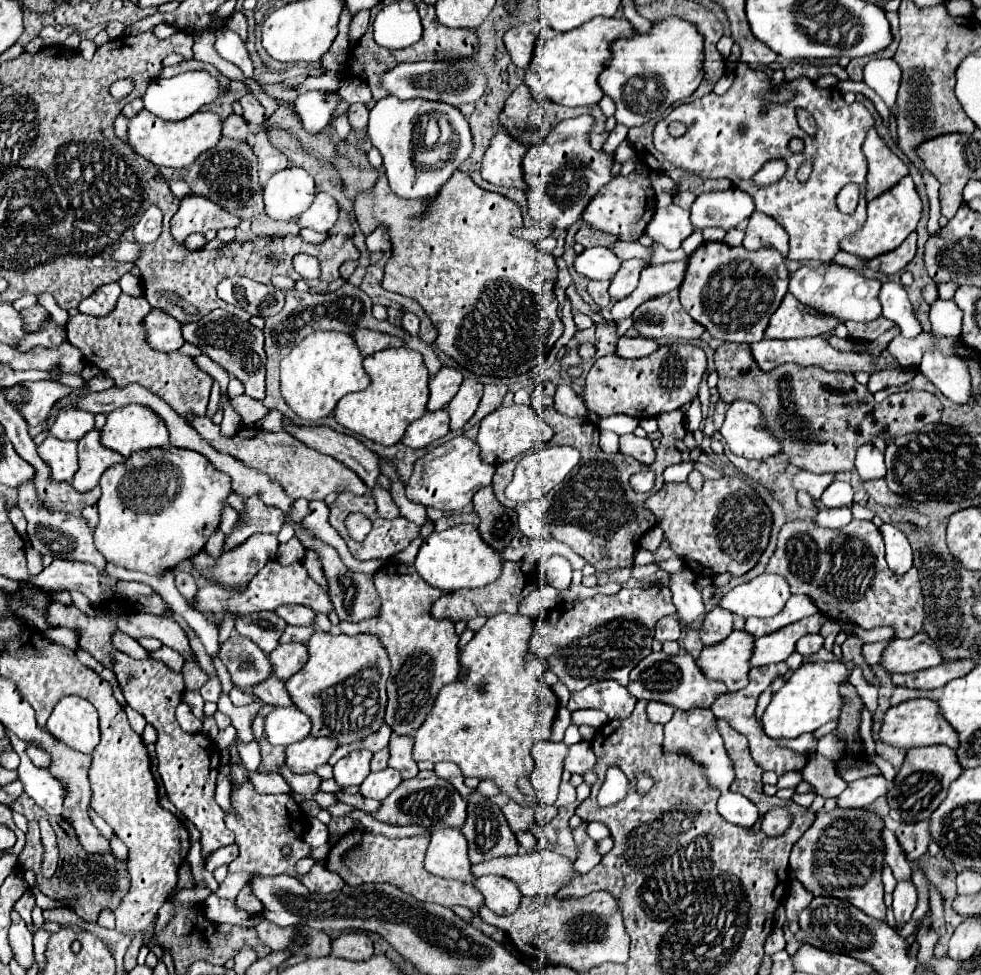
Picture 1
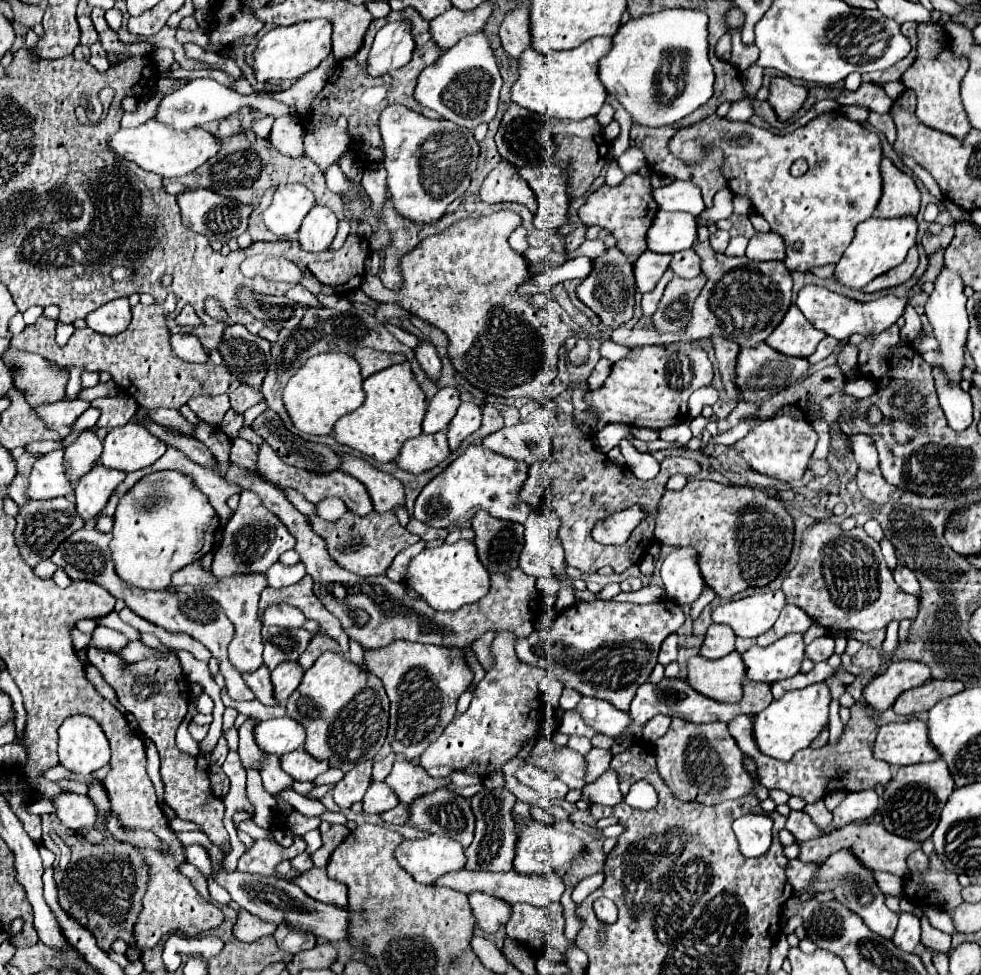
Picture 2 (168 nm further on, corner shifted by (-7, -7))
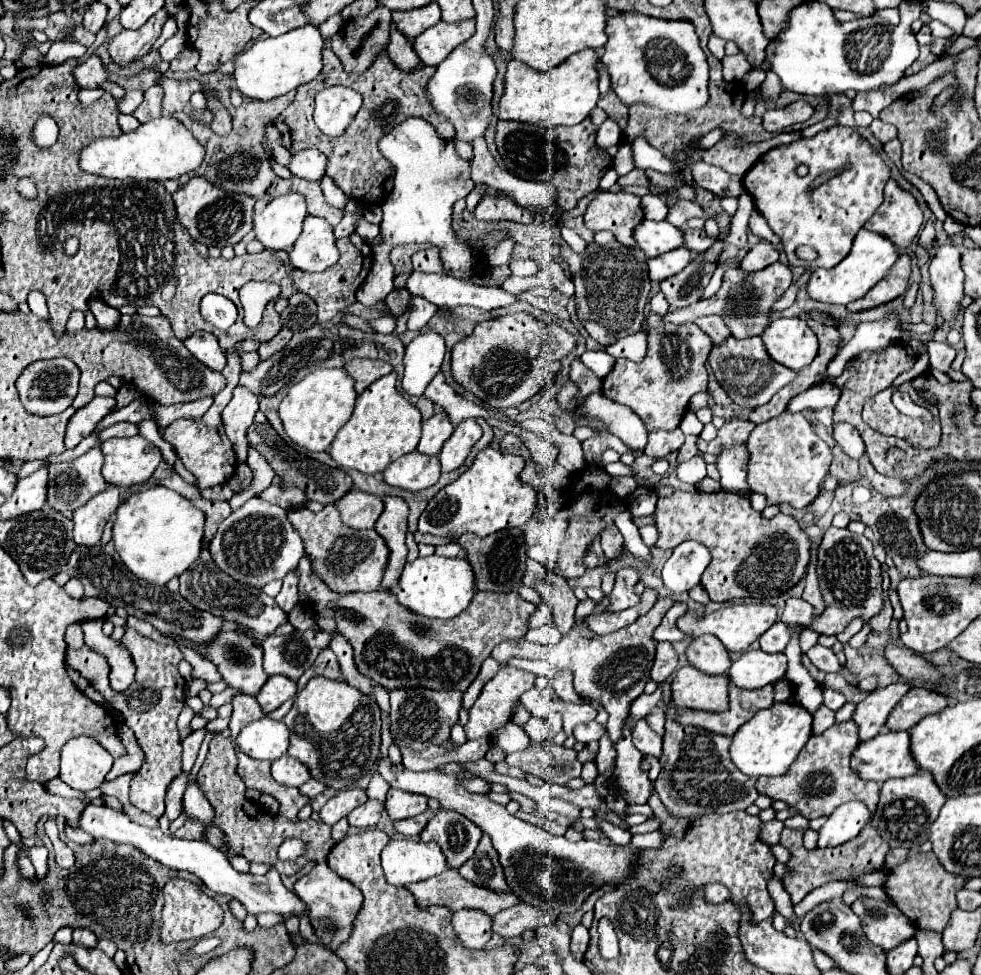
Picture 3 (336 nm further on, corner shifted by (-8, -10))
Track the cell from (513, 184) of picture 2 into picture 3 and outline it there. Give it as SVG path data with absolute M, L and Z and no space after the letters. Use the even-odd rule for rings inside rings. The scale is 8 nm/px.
M483 198L477 208L475 208L475 218L477 220L487 220L487 222L499 222L499 220L513 220L521 224L531 224L533 216L519 208L517 204L509 202L507 198Z

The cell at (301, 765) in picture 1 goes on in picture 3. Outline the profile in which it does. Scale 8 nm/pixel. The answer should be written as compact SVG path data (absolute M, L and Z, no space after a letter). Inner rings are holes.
M287 754L271 762L271 776L275 782L279 782L283 786L295 786L295 788L305 784L311 778L307 768L303 768L303 764L299 760L295 760Z

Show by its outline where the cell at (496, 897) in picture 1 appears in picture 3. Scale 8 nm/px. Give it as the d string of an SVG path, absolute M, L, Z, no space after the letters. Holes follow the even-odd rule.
M459 910L451 918L459 944L469 950L481 950L491 938L491 916L479 910Z

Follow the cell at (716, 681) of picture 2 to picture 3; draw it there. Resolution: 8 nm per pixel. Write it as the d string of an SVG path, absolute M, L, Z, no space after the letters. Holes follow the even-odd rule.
M683 666L671 682L671 706L675 710L707 710L723 712L729 708L729 678L709 676L697 668Z

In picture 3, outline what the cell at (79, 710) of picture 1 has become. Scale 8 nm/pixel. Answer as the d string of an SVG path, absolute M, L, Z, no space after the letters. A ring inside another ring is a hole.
M79 736L69 740L61 750L59 778L73 790L89 792L99 788L113 766L113 756L93 738Z

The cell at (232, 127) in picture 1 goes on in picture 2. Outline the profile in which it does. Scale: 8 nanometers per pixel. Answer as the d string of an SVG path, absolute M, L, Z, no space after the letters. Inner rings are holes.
M226 117L220 121L220 129L218 129L218 137L230 137L234 133L238 133L242 129L240 125L240 119L238 117Z

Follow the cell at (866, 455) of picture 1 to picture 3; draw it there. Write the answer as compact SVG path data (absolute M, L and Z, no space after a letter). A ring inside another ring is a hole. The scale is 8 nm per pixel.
M833 422L833 438L851 458L861 458L865 454L865 444L853 424Z

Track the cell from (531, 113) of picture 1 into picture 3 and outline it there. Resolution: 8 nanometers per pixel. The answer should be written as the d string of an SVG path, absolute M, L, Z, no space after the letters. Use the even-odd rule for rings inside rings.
M591 118L575 126L557 126L557 128L535 128L533 124L523 122L499 122L495 132L495 144L503 158L505 168L523 178L549 182L555 188L557 204L569 212L577 202L599 188L599 180L611 162L601 152L593 152L597 126Z

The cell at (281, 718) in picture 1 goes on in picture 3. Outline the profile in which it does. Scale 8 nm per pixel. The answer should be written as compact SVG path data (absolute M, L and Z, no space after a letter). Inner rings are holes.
M267 716L247 724L235 738L239 750L257 760L275 760L289 748L289 730Z

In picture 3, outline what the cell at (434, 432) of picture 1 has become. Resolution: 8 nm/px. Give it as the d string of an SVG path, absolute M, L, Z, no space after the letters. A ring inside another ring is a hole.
M415 450L391 462L387 470L383 470L383 482L393 488L419 492L423 488L433 486L439 480L439 474L441 464L437 456L425 456Z

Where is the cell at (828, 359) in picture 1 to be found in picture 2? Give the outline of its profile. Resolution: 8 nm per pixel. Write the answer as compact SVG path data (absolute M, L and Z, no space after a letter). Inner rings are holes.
M760 343L752 349L740 349L738 365L736 365L736 383L738 383L742 397L746 397L746 401L756 403L756 401L762 401L762 399L782 391L784 387L788 387L788 383L802 379L806 375L806 371L810 371L810 367L812 365L806 357L786 357L784 353L778 353L776 349L768 347L766 343Z

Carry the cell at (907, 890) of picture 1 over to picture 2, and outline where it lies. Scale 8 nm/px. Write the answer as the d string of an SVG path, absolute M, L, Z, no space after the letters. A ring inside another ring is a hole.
M900 913L900 923L892 941L902 951L916 951L920 943L920 919L914 913Z

